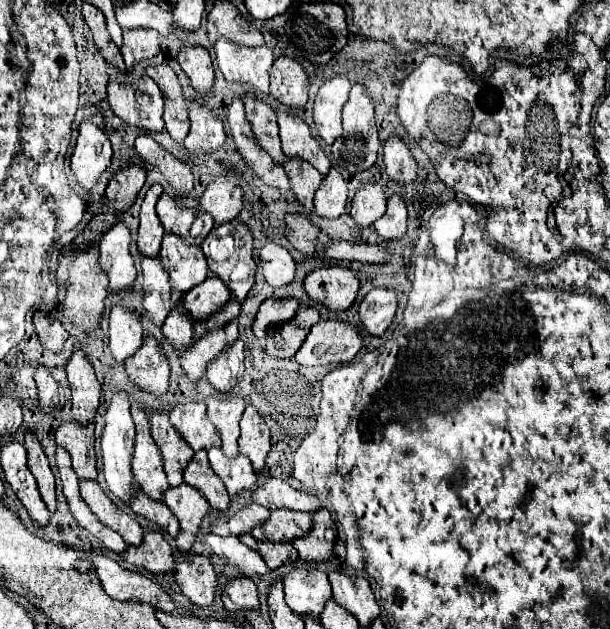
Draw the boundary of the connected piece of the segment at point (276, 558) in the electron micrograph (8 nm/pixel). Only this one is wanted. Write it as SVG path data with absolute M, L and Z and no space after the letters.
M245 534L239 538L245 546L249 546L251 550L259 552L263 556L263 560L267 562L267 566L271 570L277 570L279 566L283 566L285 562L293 562L297 560L297 550L291 544L265 544L259 540L253 540L251 534Z

